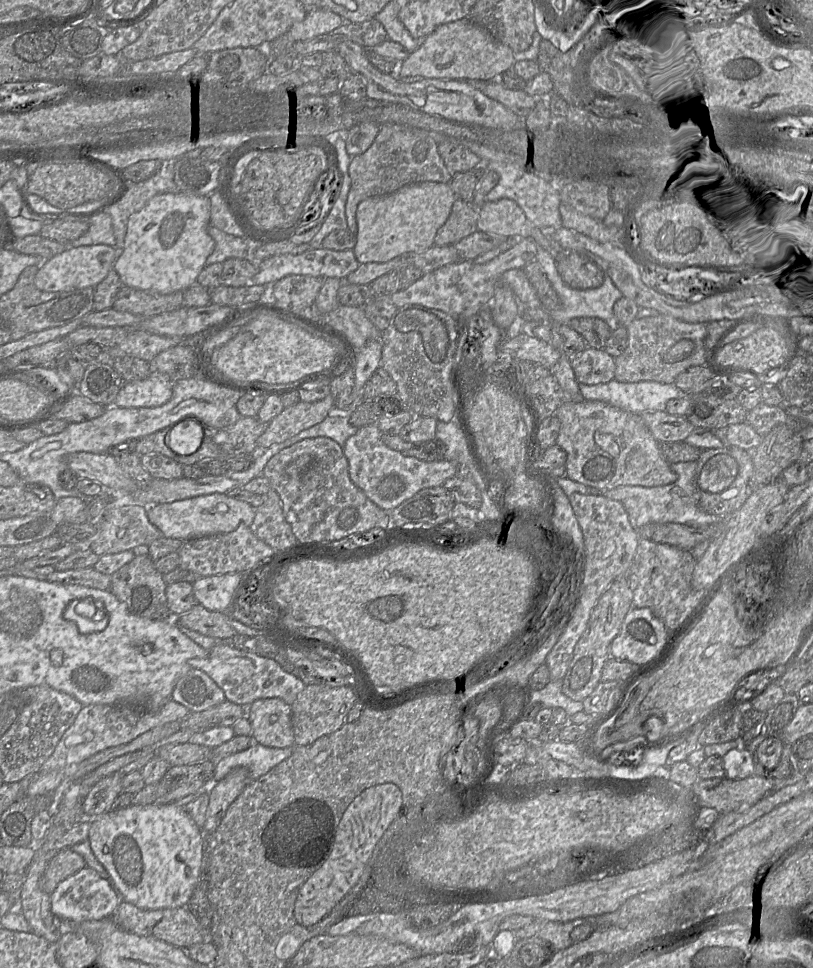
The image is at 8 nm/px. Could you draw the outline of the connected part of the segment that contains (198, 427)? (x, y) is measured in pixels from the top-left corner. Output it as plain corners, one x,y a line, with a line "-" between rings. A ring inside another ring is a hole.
186,418
169,427
166,443
178,455
191,455
200,447
202,438
202,423
194,418

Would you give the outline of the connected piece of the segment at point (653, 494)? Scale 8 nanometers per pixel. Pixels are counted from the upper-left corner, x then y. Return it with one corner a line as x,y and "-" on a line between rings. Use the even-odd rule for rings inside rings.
696,461
677,462
670,464
671,470
677,479
663,486
618,486
613,489
599,490
563,476
557,478
557,484
569,496
573,493
582,495
604,495
605,497
621,502
628,514
634,529
639,529
648,523
679,523
690,526
718,525
720,517
704,511
698,502
698,491
694,485
694,475
697,468

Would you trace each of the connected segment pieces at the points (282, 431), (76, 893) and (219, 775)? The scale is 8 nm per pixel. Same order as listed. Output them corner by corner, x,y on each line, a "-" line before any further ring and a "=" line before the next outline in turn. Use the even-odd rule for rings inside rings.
331,394
316,402
299,401
284,408
281,413
265,425
265,430
257,439
257,447
269,448
281,443
299,432
321,423
334,412
=
88,866
61,881
50,899
52,912
62,920
74,923
111,918
121,904
110,883
=
257,744
247,750
213,761
216,764
214,780
221,781
228,773
239,767
249,771
250,781
256,780
289,758
293,751
294,747
271,748

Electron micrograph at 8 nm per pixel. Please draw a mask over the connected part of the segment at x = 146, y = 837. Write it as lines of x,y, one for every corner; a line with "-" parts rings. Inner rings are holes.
170,803
110,809
90,819
88,841
94,855
114,880
125,902
142,910
157,910
188,905
195,887
204,875
206,837
185,807

